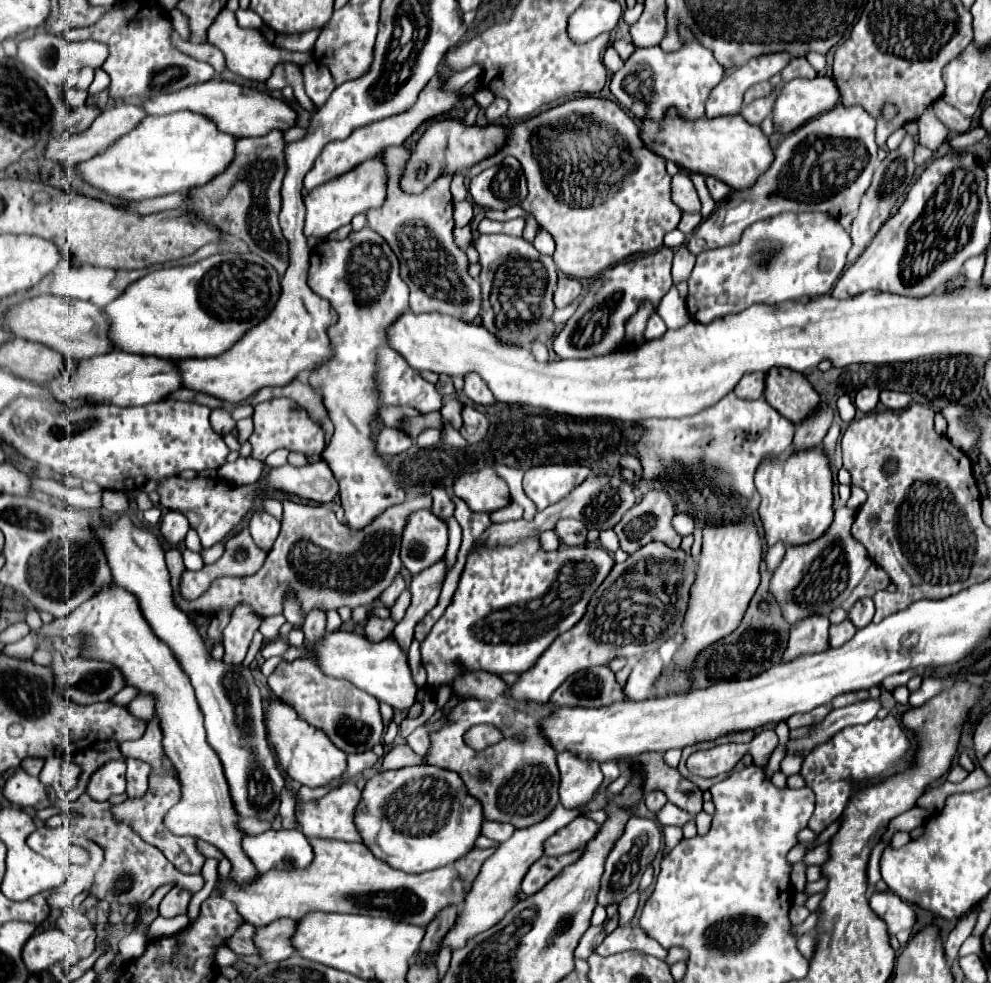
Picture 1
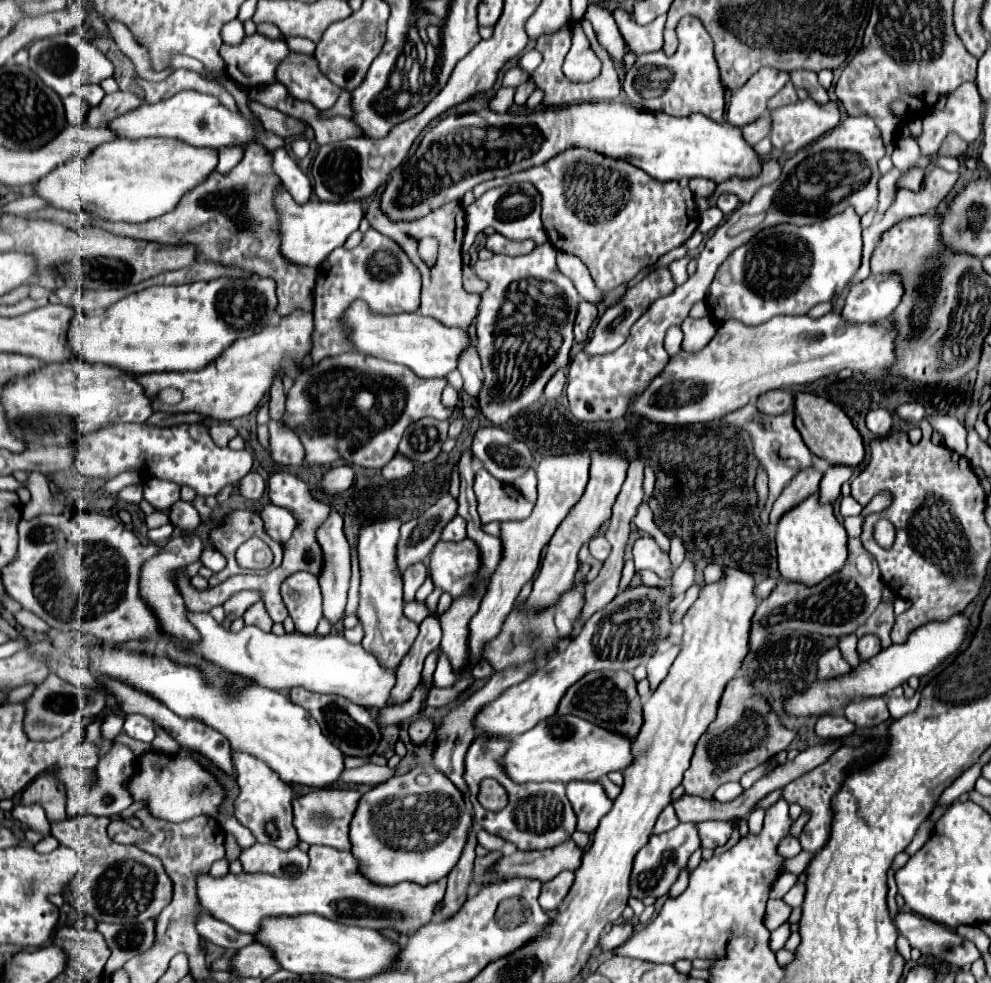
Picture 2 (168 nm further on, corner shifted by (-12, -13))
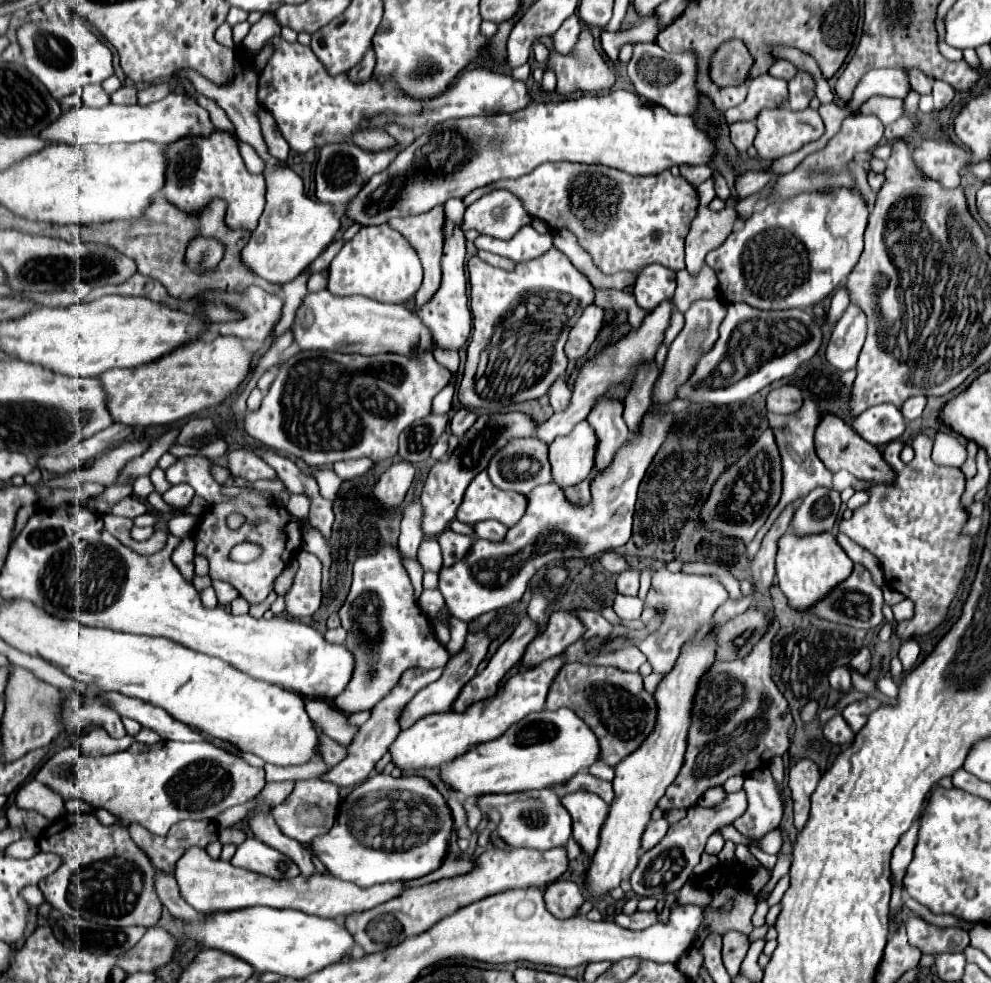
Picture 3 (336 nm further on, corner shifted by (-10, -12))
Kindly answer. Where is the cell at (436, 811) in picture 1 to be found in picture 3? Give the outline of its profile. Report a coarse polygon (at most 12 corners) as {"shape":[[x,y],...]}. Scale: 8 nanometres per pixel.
{"shape":[[418,775],[368,777],[312,851],[372,887],[444,861],[452,815]]}

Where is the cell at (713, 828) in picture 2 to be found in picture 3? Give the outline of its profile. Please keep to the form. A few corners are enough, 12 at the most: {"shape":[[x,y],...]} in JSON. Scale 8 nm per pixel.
{"shape":[[718,833],[708,837],[704,851],[718,855],[724,847],[724,839]]}

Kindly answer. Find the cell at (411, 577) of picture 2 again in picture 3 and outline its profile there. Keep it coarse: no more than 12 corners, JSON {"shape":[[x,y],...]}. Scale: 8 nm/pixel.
{"shape":[[420,501],[408,503],[400,525],[398,549],[416,559],[424,539]]}

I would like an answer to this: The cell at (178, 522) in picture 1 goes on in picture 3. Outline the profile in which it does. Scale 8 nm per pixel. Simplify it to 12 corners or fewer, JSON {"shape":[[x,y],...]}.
{"shape":[[184,483],[172,485],[164,501],[184,507],[192,501],[194,489]]}

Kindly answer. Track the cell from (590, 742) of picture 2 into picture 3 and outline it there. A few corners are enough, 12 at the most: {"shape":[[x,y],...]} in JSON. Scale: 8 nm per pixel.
{"shape":[[570,709],[538,711],[440,767],[464,797],[566,783],[600,757]]}

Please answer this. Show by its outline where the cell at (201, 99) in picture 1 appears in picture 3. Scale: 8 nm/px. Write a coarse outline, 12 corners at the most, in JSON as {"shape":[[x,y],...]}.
{"shape":[[170,93],[150,105],[72,107],[38,133],[66,145],[208,135],[210,115]]}

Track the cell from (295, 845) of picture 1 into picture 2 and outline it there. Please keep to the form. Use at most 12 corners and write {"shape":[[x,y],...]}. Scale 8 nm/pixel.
{"shape":[[272,844],[242,850],[246,872],[300,876],[308,854],[300,848],[280,850]]}

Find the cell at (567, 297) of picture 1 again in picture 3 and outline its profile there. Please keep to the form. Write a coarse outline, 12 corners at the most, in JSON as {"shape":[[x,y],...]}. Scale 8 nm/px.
{"shape":[[590,305],[568,335],[568,359],[582,359],[602,327],[602,309]]}

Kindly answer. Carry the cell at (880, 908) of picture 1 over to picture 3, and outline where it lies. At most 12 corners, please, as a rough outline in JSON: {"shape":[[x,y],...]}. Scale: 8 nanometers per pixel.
{"shape":[[910,915],[910,943],[922,953],[960,953],[970,945],[960,927],[934,927]]}

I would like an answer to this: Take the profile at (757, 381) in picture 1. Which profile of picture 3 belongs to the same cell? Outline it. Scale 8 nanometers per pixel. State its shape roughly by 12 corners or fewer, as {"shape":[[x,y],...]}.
{"shape":[[782,385],[768,393],[770,413],[796,413],[802,391]]}

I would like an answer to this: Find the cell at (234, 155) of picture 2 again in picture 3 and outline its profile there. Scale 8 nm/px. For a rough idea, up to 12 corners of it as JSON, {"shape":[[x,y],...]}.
{"shape":[[214,129],[166,145],[160,195],[186,215],[212,199],[228,229],[256,229],[262,175]]}

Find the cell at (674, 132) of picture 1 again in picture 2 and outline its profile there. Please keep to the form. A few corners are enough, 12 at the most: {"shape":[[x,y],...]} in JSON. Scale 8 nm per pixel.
{"shape":[[624,102],[446,116],[382,194],[414,220],[584,146],[660,182],[756,178],[742,130]]}

